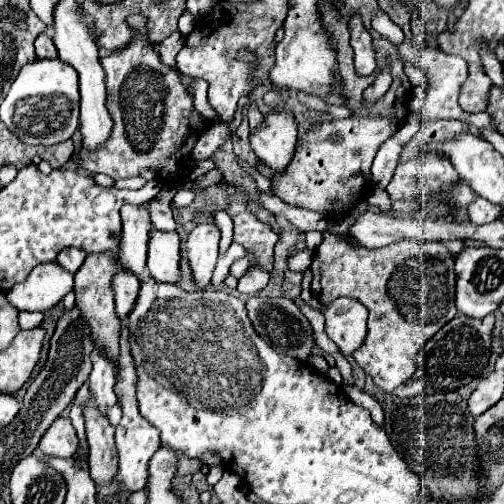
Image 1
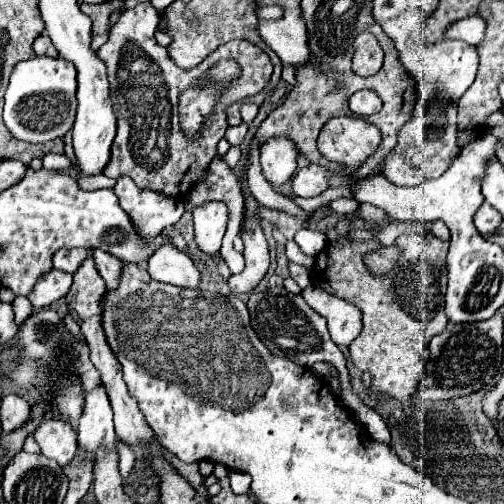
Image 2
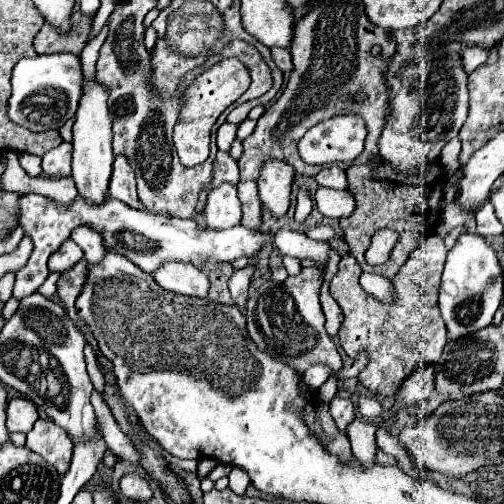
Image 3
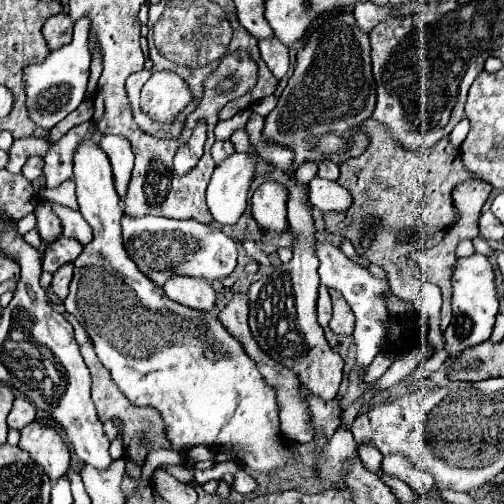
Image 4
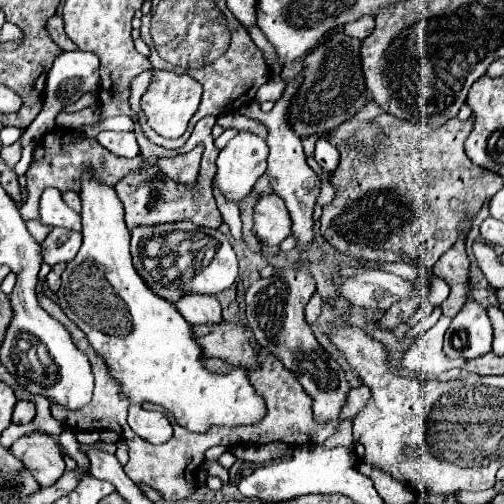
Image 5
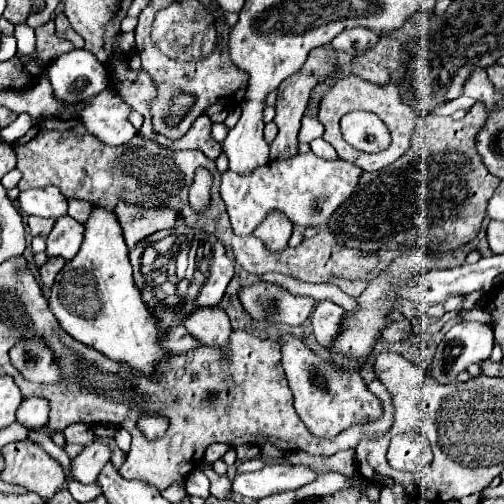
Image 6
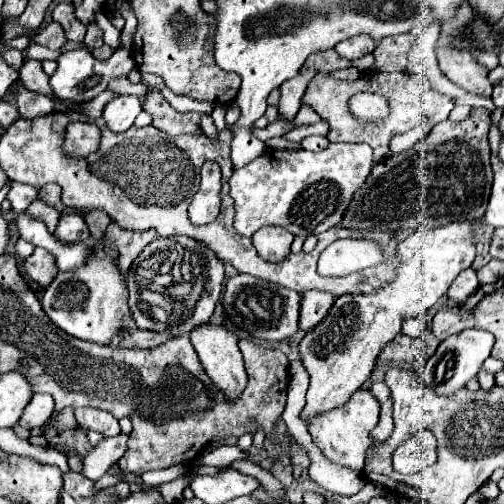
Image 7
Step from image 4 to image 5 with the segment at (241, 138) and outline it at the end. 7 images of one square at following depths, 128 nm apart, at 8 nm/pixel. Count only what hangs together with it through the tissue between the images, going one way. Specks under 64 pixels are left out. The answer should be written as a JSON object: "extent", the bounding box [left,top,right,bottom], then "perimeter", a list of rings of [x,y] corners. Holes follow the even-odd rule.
{"extent":[216,112,266,138],"perimeter":[[[238,112],[234,114],[222,114],[218,120],[216,120],[222,128],[236,128],[236,130],[250,130],[262,138],[266,138],[266,126],[260,124],[258,120],[250,120]]]}

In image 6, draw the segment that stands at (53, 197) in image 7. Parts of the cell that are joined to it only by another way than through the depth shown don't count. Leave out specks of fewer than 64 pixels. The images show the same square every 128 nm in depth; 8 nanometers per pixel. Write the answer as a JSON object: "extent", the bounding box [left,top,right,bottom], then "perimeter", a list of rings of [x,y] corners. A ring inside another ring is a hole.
{"extent":[68,200,94,224],"perimeter":[[[68,200],[68,216],[72,216],[74,220],[78,220],[80,224],[84,224],[88,220],[88,214],[92,212],[94,204],[84,202],[84,200]]]}

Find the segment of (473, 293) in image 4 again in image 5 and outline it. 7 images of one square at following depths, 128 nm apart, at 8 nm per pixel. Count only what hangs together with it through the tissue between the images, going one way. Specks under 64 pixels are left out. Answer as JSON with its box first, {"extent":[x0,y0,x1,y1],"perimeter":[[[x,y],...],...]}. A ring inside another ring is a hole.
{"extent":[444,304,492,358],"perimeter":[[[464,304],[462,310],[452,318],[450,328],[444,336],[444,354],[448,358],[466,358],[488,354],[492,348],[492,326],[486,310],[476,304]]]}

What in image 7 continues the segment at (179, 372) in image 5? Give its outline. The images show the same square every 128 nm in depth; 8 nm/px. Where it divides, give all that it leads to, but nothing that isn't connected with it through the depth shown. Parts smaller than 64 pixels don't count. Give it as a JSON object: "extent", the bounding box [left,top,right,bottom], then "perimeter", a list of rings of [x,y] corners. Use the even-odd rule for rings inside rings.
{"extent":[40,244,128,344],"perimeter":[[[92,244],[94,256],[74,272],[58,272],[40,302],[50,320],[66,334],[96,344],[110,344],[128,324],[128,290],[118,272],[116,254],[106,254],[100,244]]]}

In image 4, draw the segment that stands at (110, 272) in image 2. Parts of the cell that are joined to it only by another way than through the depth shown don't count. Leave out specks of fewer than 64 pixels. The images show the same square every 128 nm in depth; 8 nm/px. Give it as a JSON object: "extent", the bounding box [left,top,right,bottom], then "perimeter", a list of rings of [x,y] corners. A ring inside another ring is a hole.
{"extent":[50,202,92,244],"perimeter":[[[50,202],[50,206],[52,206],[52,212],[56,212],[56,216],[62,222],[64,236],[76,238],[82,244],[88,244],[92,240],[92,228],[88,226],[88,222],[82,218],[80,212],[72,208],[64,208],[62,204],[56,204],[56,202]]]}

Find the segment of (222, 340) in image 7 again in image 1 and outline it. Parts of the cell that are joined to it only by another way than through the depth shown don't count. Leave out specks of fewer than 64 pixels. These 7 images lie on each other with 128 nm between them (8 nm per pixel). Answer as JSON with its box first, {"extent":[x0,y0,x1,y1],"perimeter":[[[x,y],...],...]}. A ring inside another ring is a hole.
{"extent":[148,230,180,282],"perimeter":[[[152,230],[148,242],[148,270],[156,282],[180,280],[180,238],[176,232]]]}

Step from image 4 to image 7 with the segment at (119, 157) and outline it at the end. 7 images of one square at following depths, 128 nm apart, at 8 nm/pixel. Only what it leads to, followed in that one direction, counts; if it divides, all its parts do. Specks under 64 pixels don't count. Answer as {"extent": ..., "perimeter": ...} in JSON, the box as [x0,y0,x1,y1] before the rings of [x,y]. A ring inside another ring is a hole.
{"extent":[104,96,142,132],"perimeter":[[[118,96],[104,108],[104,120],[114,132],[128,130],[136,116],[142,112],[142,100],[138,96]]]}

